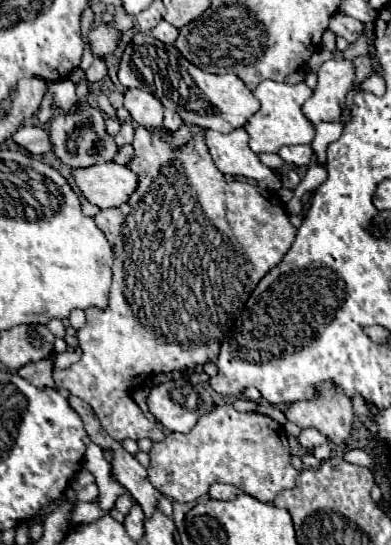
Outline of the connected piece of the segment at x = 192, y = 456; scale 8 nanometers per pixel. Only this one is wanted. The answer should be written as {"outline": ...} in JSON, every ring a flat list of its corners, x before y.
{"outline":[[221,404,215,406,209,414,201,416,197,420,197,424,193,426,191,432,187,434,179,434,173,432,169,436,165,436,161,442,155,442,151,452,151,464,149,464,149,482,165,496,169,496,175,502,193,502,201,496,205,496,211,488,211,484,215,482,223,482,223,484,233,484,237,488,241,488,245,494,261,500,261,502,273,502,273,498,295,486,297,480,297,470,291,466,291,450,289,450,289,442,287,442,287,434,285,428,281,424,277,424,275,420,271,420,269,416,251,412,251,414,243,414,237,412,231,404]]}

